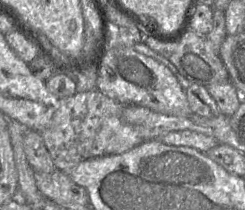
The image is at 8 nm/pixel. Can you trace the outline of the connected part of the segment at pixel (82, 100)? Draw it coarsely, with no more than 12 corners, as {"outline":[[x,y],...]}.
{"outline":[[98,89],[60,99],[41,132],[56,169],[144,142]]}

